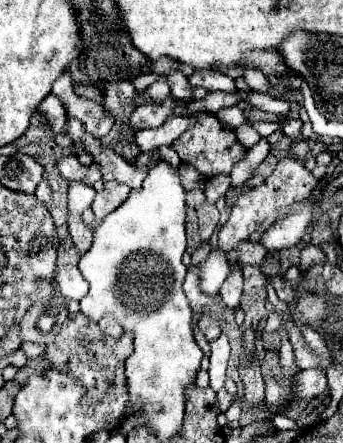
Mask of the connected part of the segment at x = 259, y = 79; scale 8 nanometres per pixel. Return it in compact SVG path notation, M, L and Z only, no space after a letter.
M246 66L244 68L244 80L256 92L268 92L268 88L270 88L266 76L258 68L254 68L254 66Z

